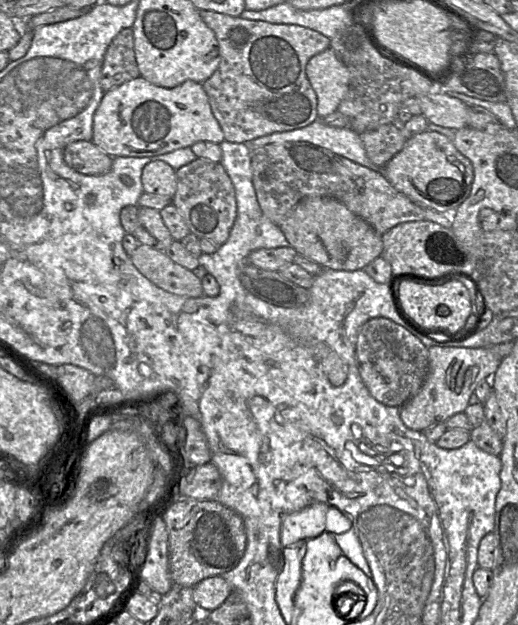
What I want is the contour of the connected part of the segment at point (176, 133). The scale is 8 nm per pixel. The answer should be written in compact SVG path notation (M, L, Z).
M139 76L106 91L93 116L92 142L111 157L157 156L191 147L200 141L221 144L225 140L222 128L212 113L202 83L187 80L174 88L156 86Z

